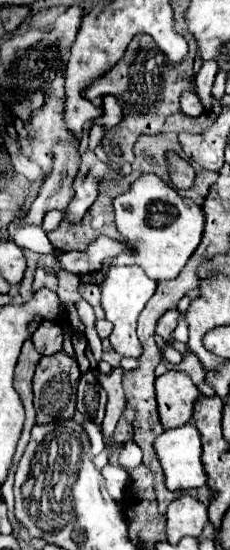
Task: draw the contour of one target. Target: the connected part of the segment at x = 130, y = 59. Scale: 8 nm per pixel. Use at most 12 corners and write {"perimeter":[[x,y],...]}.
{"perimeter":[[150,35],[84,91],[96,107],[122,97],[104,133],[132,163],[140,135],[156,135],[192,89],[196,41],[172,65]]}

